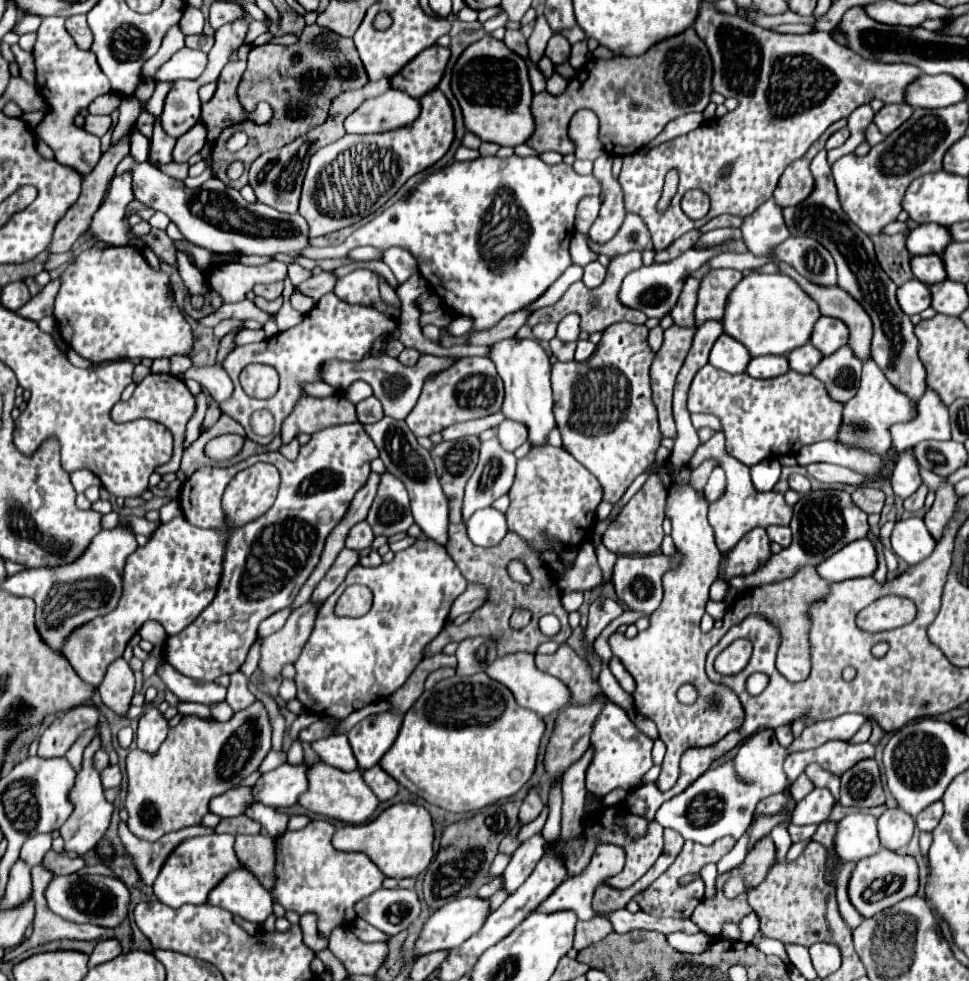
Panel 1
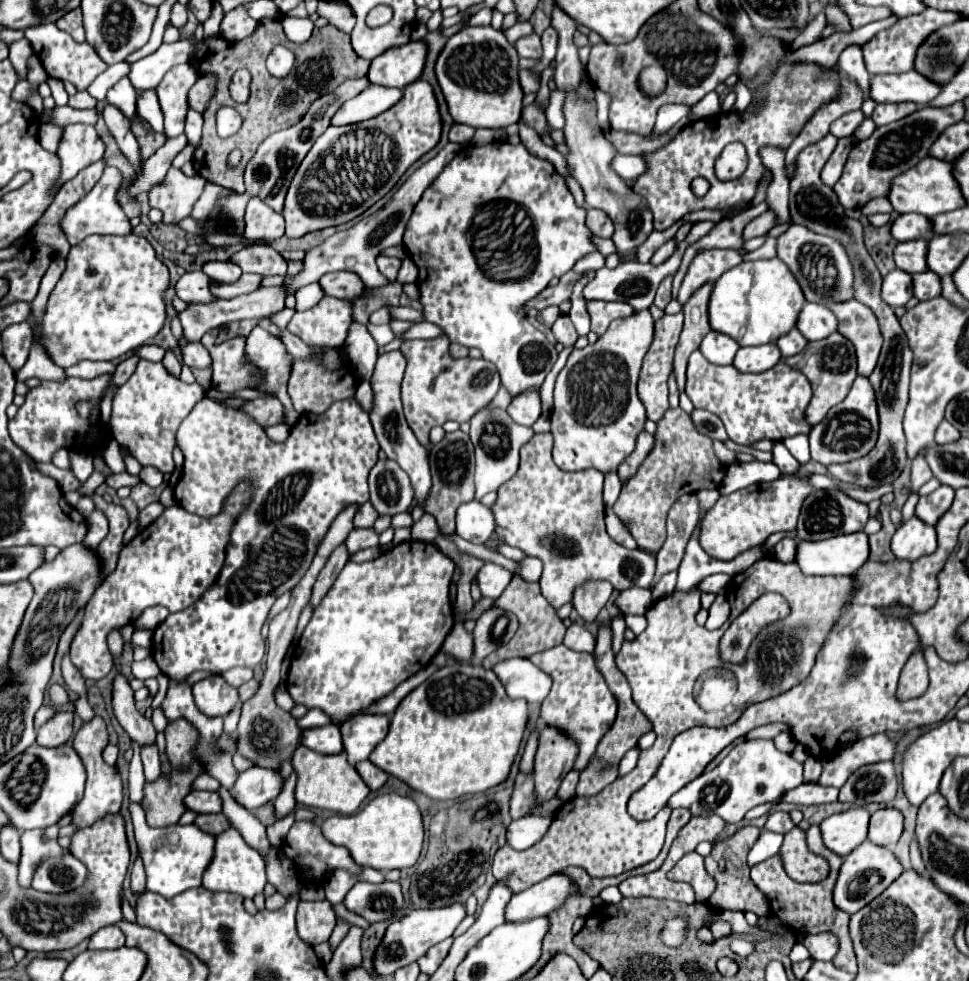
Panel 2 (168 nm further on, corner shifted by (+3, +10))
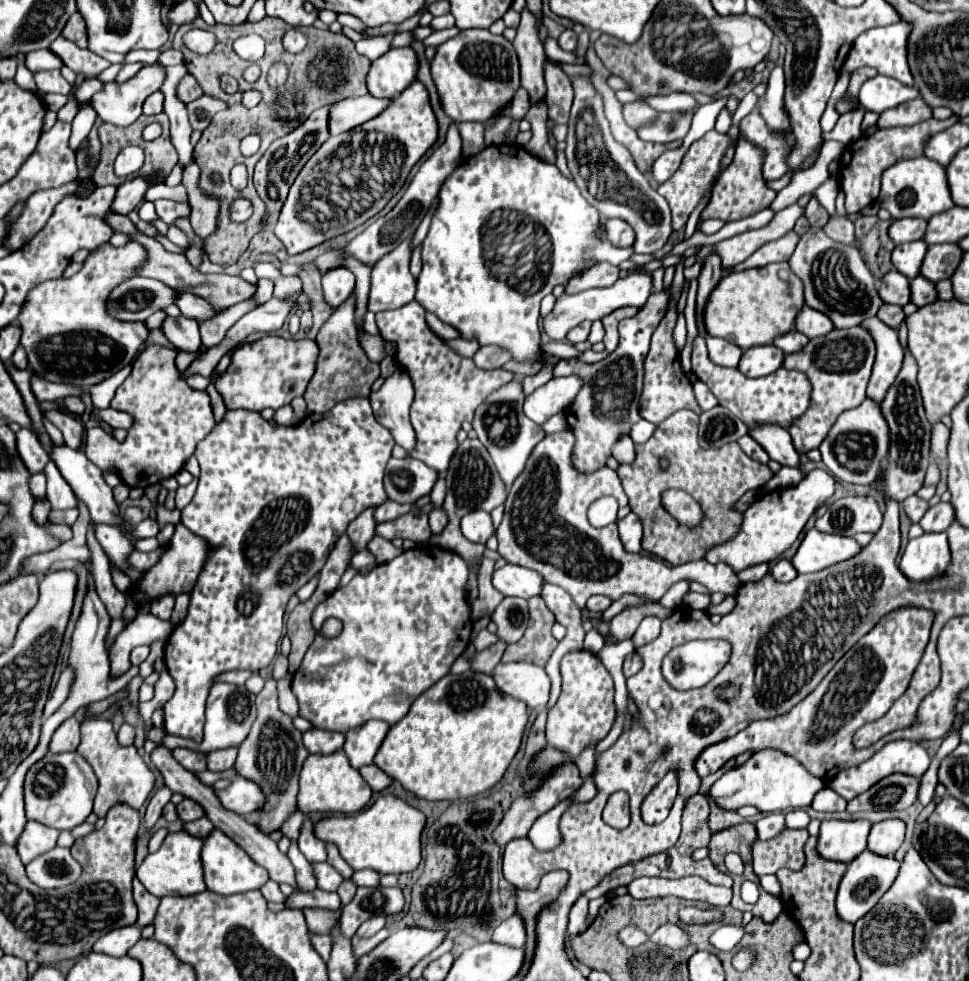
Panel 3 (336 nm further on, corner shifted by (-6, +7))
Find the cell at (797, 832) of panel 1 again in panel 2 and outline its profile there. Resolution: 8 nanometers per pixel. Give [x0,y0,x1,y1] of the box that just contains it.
[764,810,794,834]

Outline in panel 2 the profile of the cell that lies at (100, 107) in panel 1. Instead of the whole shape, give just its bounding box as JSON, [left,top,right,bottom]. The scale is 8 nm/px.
[68,92,96,108]

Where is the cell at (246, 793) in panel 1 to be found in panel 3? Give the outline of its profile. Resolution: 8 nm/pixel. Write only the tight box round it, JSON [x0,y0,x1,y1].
[177,799,205,823]

